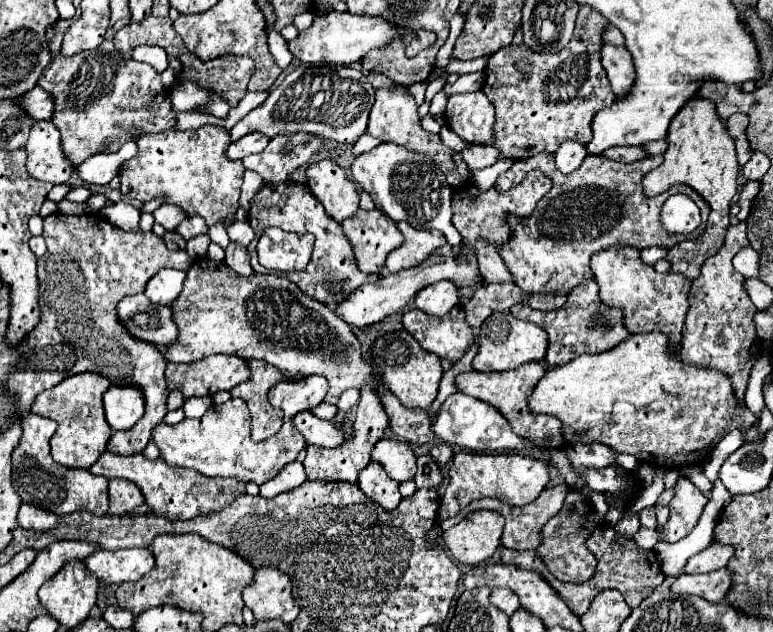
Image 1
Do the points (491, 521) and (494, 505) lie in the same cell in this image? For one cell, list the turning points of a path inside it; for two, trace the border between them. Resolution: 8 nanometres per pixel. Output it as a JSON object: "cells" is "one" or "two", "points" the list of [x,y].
{"cells":"two","points":[[444,532],[461,523],[469,513],[480,510],[498,511],[505,518],[503,536],[501,537],[502,546]]}

